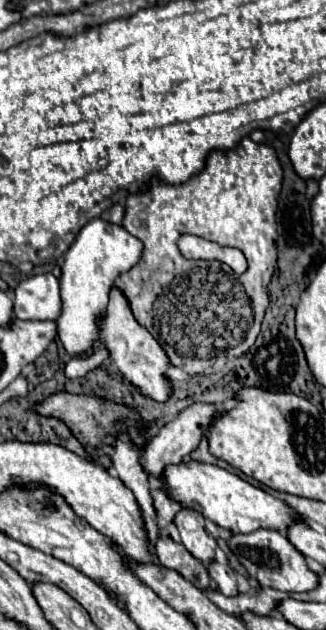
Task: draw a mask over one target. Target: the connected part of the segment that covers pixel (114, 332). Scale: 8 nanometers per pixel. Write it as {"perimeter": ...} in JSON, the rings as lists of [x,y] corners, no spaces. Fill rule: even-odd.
{"perimeter":[[[112,287],[110,291],[110,303],[104,317],[98,317],[98,341],[110,351],[110,359],[116,371],[142,395],[158,403],[166,403],[170,399],[172,385],[166,373],[170,367],[168,355],[164,355],[164,349],[160,347],[160,343],[156,343],[156,339],[152,339],[150,331],[136,323],[136,317],[128,307],[128,299],[124,299],[124,293],[118,287]]]}

